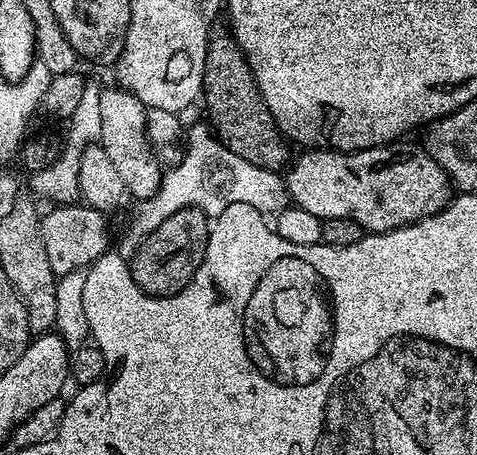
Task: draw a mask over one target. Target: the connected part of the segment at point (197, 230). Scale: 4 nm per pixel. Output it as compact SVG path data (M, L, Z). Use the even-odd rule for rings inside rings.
M198 209L176 211L139 243L129 262L130 273L139 287L150 296L174 297L181 289L188 287L196 275L209 238L210 227L205 213Z

